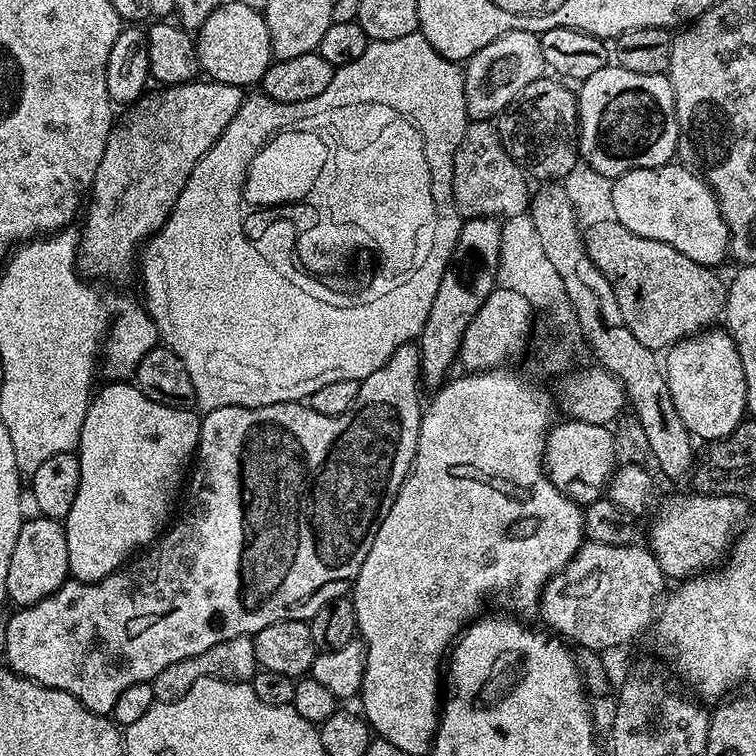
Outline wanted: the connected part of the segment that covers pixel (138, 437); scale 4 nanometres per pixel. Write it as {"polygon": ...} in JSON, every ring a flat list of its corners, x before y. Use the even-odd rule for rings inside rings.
{"polygon":[[108,382,105,385,101,392,99,389,93,395,86,410,86,418,82,422,82,434,80,435,80,447,78,449,80,485,78,486,78,494,74,494,74,506,70,506,70,514,62,522,66,534,66,546,68,547,68,571,71,579,81,580,84,584,99,584,102,578,106,578,117,568,125,567,137,553,147,549,161,535,162,529,169,523,168,515,172,512,172,503,176,500,176,491,179,488,181,491,186,480,186,473,193,463,197,448,200,447,201,417,199,415,195,416,195,411,187,408,171,408,170,406,162,406,158,402,150,402,150,398,146,398,142,394,142,390,132,382]]}

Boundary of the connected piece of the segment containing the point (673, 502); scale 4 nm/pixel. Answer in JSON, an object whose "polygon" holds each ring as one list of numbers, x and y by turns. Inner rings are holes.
{"polygon":[[691,494,692,496,668,496,664,501,659,501,660,509,652,520,652,529,647,529,647,547,654,554,660,569,665,577,680,576,676,578,688,578,693,574,699,574,713,566,719,565,727,557,742,525,749,519,749,501,740,496,706,496,703,494]]}

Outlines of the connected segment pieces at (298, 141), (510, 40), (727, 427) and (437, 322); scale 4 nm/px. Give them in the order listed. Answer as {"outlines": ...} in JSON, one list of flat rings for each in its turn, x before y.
{"outlines":[[[300,128,284,129,283,132,276,133,264,144,248,167,243,201,263,207,278,203,287,206,293,198,303,195,310,187,316,172,320,171,321,160,324,160,322,140,304,135]],[[505,32,490,46,482,46,463,65,466,110,472,120,499,117,500,113,530,86,530,82,545,75,546,65,542,58,540,37,534,32]],[[713,326,689,336,687,340,679,340,677,344,667,349,662,367,670,386,670,398,674,398,674,406,682,417,682,422,697,441,724,440,740,425,741,420,745,419,748,412,746,374,742,370,742,358,738,354,738,346,723,327]],[[490,216,463,221,452,261,444,271,442,282,438,282,434,306,430,306,430,314,426,314,426,326,418,337,420,374,423,383,427,387,429,384,432,390,439,389,445,383,452,363,457,363,466,330,470,322,474,322,474,314,482,310,482,302,486,302,486,298,490,298,490,294,497,288,501,225,499,219]]]}

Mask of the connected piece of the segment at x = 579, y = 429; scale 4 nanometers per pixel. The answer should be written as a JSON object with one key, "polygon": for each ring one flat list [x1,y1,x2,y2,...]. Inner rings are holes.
{"polygon":[[571,418,565,421,565,424,557,423,544,442,544,470,559,492,567,494,574,503,586,506,605,495,612,473,618,467,616,438,609,425]]}

